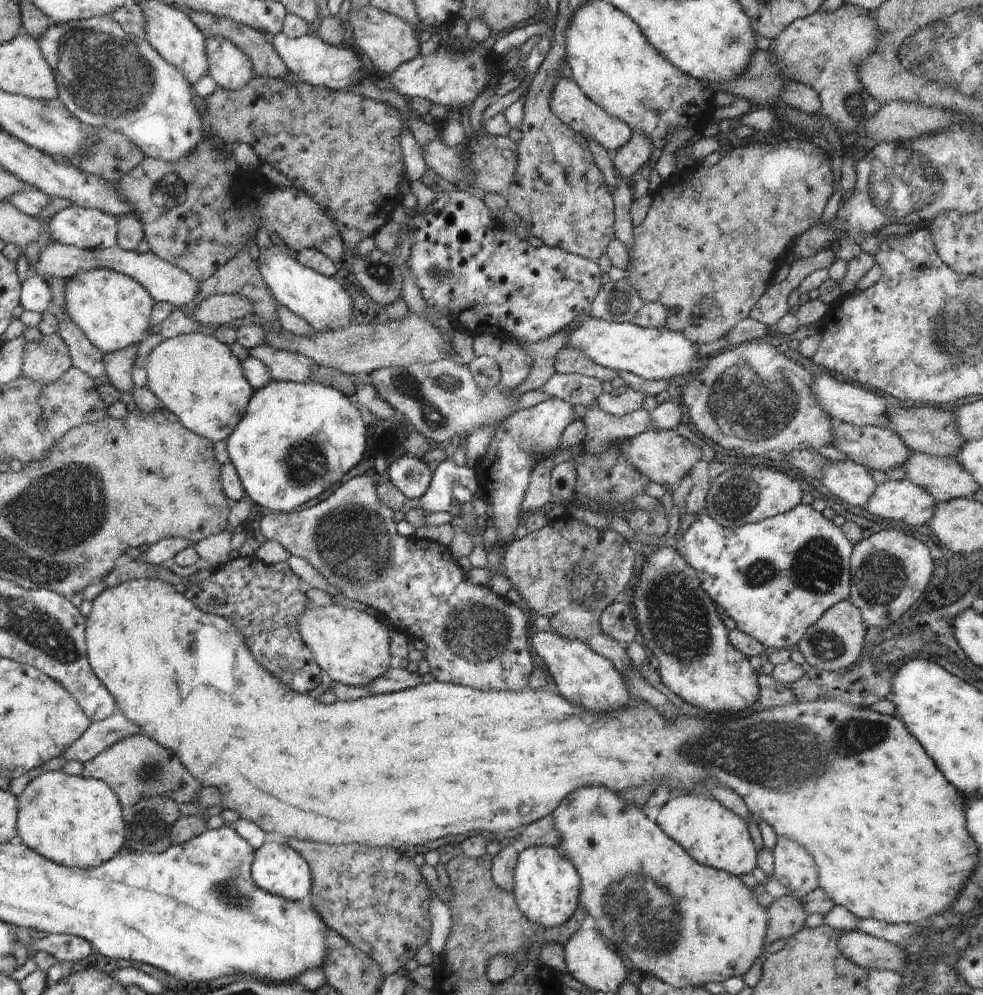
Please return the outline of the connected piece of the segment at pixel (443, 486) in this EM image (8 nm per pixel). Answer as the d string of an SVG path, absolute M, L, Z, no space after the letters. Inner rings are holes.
M445 460L438 464L430 480L426 494L417 500L406 500L402 512L405 514L410 508L424 508L426 512L448 512L452 510L454 486L460 484L470 490L477 490L477 477L473 468L458 466L454 460Z

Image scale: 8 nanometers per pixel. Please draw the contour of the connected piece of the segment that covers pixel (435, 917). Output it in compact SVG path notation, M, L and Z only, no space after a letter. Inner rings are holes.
M429 884L427 885L430 890L429 914L431 921L431 936L428 944L431 946L433 954L437 956L444 951L450 930L453 928L453 921L448 906L435 894L434 889Z

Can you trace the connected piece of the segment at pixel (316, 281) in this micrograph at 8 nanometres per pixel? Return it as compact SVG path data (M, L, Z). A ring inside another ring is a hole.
M272 244L267 250L260 251L259 257L255 261L258 271L262 274L262 279L265 281L277 303L288 308L295 316L308 322L316 332L339 330L353 324L353 306L350 294L332 277L324 277L322 274L312 270L312 268L307 268L299 264L295 258L295 254L290 254L289 250L288 247Z

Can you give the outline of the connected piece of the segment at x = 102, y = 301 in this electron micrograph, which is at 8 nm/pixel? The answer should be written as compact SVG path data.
M90 268L86 272L78 272L66 279L66 284L64 284L64 312L66 312L66 316L74 322L74 326L78 326L78 329L82 330L93 346L104 352L104 355L129 348L130 344L138 345L142 340L148 338L154 304L150 294L134 278L110 268Z

